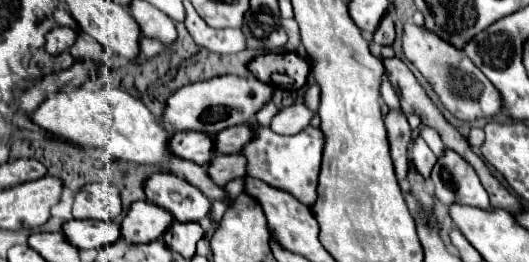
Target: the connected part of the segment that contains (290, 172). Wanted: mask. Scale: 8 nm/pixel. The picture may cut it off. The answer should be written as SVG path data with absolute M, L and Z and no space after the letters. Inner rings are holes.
M258 124L256 140L246 144L248 176L260 178L278 190L290 192L302 204L312 206L316 202L316 186L318 186L318 172L320 172L320 162L322 162L322 148L324 148L324 136L322 136L320 128L308 126L300 134L280 136L280 134L274 134L270 128Z

